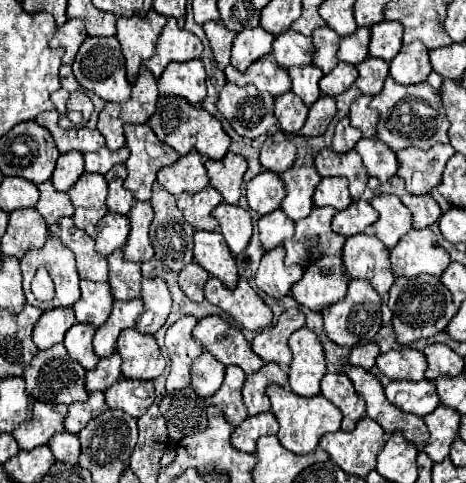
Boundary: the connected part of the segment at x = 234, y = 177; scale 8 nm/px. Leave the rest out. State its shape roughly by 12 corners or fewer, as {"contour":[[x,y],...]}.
{"contour":[[228,152],[206,160],[210,184],[238,204],[246,160]]}

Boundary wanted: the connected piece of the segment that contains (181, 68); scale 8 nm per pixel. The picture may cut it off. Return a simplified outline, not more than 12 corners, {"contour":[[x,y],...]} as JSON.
{"contour":[[202,60],[170,62],[160,94],[198,104],[206,96]]}

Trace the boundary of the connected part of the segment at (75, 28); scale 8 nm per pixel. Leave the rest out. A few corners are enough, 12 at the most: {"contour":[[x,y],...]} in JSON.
{"contour":[[68,20],[50,40],[64,48],[64,64],[72,64],[86,40],[84,22]]}

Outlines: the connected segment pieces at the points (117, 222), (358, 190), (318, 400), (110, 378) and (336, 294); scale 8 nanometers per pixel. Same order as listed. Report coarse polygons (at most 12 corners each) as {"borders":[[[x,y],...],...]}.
{"borders":[[[108,212],[98,224],[96,252],[110,256],[124,248],[126,216]],[[324,148],[316,156],[320,176],[344,176],[352,200],[368,182],[368,170],[356,150],[336,154]],[[270,386],[276,436],[310,454],[342,414],[322,394],[302,398]],[[118,354],[86,372],[86,392],[104,392],[122,378]],[[324,256],[292,286],[300,306],[322,312],[344,298],[342,258]]]}

